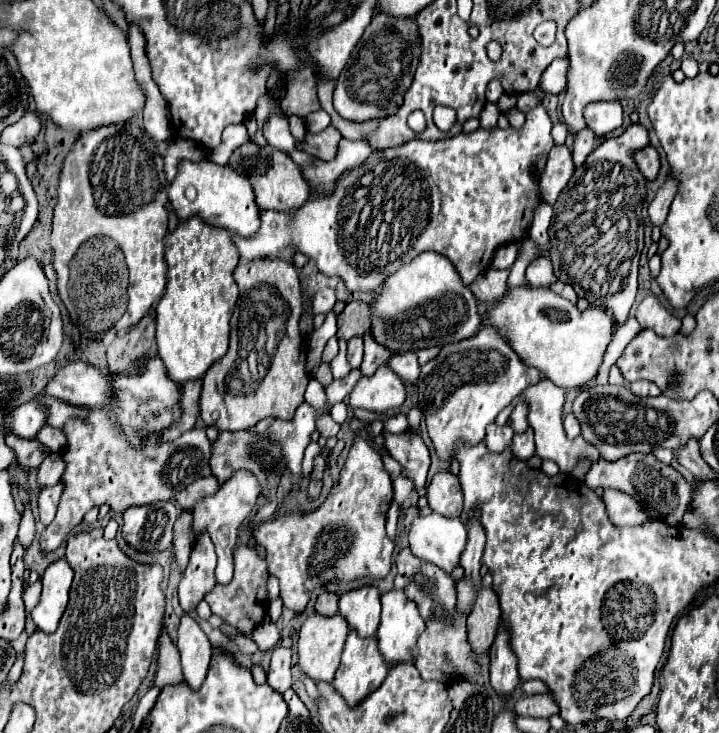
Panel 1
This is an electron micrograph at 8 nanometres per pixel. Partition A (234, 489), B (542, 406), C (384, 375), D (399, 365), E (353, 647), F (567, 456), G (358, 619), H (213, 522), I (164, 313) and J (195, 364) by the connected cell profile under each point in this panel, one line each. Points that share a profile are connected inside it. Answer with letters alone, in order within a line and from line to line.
A H
B F
C
D
E
G
I J

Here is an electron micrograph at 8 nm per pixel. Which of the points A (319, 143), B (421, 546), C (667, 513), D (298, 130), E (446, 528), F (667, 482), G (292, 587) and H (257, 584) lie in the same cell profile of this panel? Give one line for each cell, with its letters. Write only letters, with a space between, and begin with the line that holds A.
A
B E
C F
D
G
H

